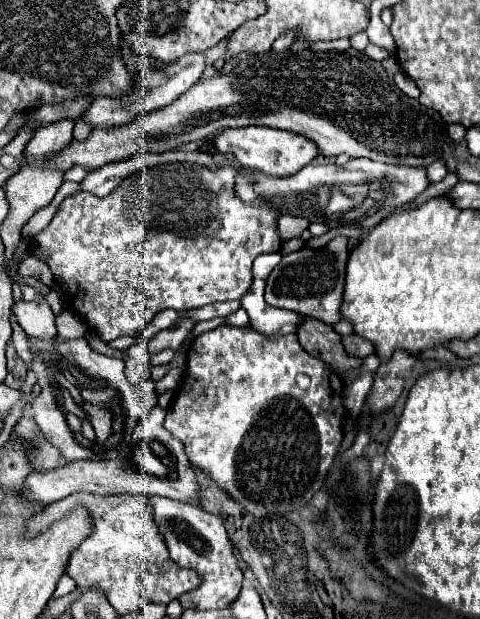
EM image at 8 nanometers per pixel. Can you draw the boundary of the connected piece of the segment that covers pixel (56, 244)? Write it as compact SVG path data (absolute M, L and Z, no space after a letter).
M173 163L173 165L157 165L157 167L149 167L137 175L127 177L111 195L107 195L105 199L93 197L91 193L79 191L75 195L69 195L57 215L53 217L53 221L47 225L47 229L43 229L35 239L33 239L33 249L35 249L35 257L39 257L41 261L45 261L55 277L55 281L59 281L63 285L63 291L67 295L69 307L95 331L99 333L99 337L109 343L121 335L137 335L145 325L149 325L153 321L153 317L163 311L163 309L175 309L175 311L189 311L189 309L197 309L209 303L217 303L217 301L233 301L239 299L243 295L243 291L247 291L247 287L251 285L251 265L259 255L265 253L277 253L281 249L281 241L277 235L277 211L273 209L271 203L267 203L265 199L257 199L255 203L239 203L239 199L235 199L235 195L231 195L231 183L235 181L235 169L233 167L223 167L223 171L219 171L219 175L211 175L211 171L203 169L203 167L191 167L191 165L181 165L181 163Z

